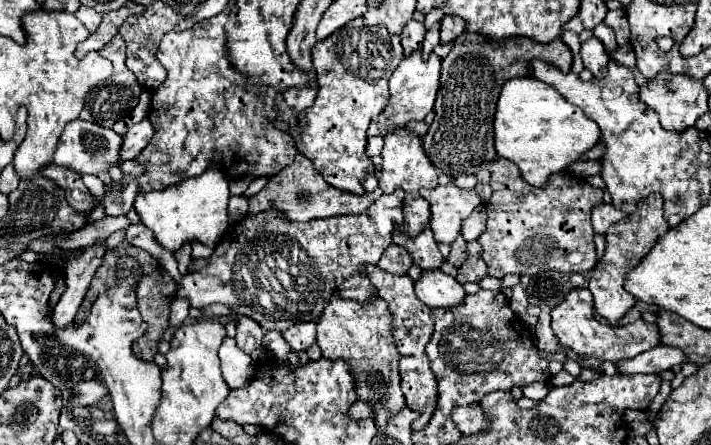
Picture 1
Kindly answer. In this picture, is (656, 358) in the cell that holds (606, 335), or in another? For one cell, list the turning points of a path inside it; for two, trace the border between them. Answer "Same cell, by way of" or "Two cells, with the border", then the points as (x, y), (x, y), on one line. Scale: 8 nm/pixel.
Two cells, with the border (616, 365), (622, 360), (631, 360), (634, 356), (639, 356), (661, 345)

